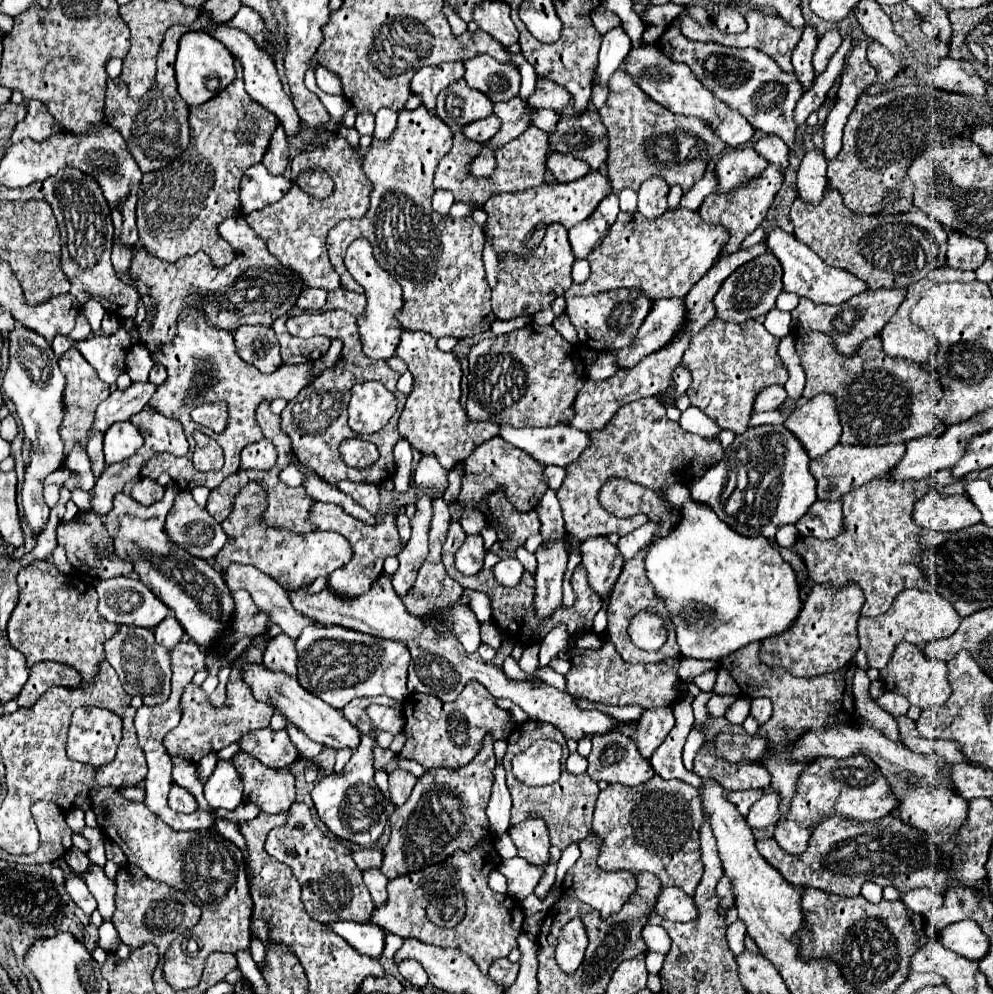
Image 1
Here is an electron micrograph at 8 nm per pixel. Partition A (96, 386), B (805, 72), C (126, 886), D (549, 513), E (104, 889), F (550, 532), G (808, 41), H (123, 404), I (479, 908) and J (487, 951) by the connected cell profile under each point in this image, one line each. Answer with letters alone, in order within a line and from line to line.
A
B G
C
D F
E
H
I J

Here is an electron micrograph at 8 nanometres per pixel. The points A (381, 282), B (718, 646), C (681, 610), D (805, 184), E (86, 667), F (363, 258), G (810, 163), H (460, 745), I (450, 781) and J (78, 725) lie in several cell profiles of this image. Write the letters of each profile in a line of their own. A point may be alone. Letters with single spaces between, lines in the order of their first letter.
A F
B C
D G
E
H
I
J

